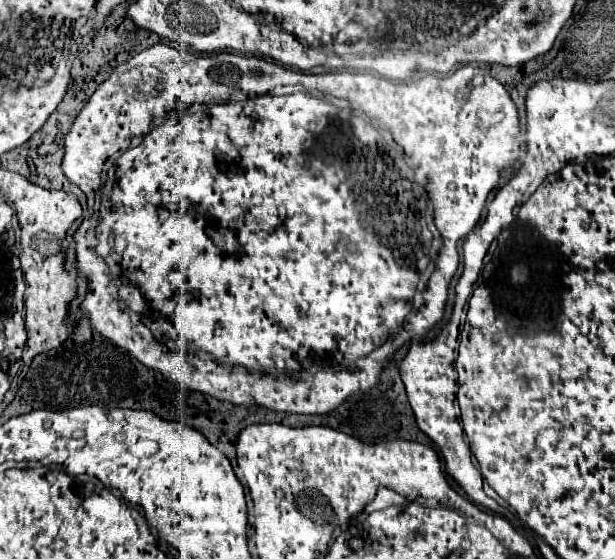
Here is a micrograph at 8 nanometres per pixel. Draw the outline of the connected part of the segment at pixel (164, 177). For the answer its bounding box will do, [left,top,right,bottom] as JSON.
[61,43,521,415]

